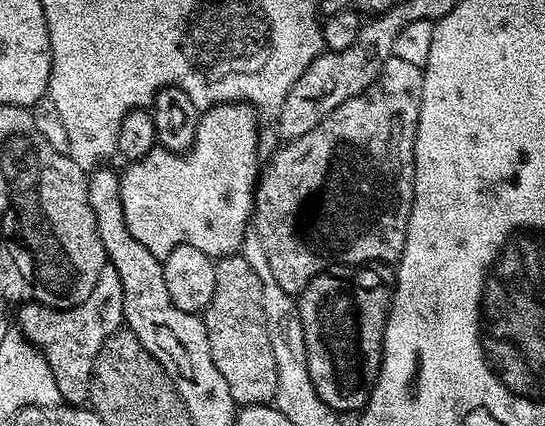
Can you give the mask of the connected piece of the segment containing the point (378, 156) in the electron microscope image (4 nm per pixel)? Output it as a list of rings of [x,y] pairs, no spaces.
[[[393,57],[386,61],[386,65],[382,69],[382,73],[378,73],[376,80],[371,83],[365,91],[360,95],[350,97],[350,101],[346,101],[342,105],[338,105],[338,109],[334,109],[334,113],[327,115],[322,122],[314,125],[314,129],[310,129],[310,133],[302,133],[302,137],[297,139],[289,139],[272,155],[272,160],[263,164],[262,170],[258,176],[256,184],[256,202],[254,204],[254,234],[262,241],[262,249],[266,249],[266,261],[270,261],[270,273],[274,273],[274,281],[278,281],[278,285],[282,285],[284,291],[299,293],[316,275],[323,275],[329,270],[331,263],[360,263],[356,265],[380,265],[376,263],[395,264],[400,258],[400,254],[404,251],[406,245],[406,229],[410,221],[410,213],[412,212],[412,198],[414,197],[414,145],[416,144],[416,130],[420,124],[420,94],[424,88],[424,73],[418,65],[412,65],[410,61],[402,61],[399,57]]]

